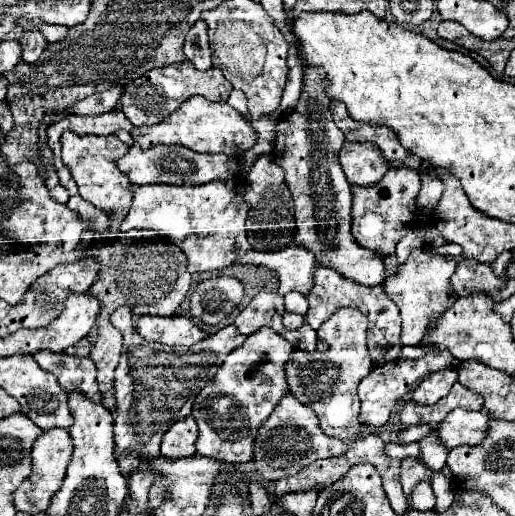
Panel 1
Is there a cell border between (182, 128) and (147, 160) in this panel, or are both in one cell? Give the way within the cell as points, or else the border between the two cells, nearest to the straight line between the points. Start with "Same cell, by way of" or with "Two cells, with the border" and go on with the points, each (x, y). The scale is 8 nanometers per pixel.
Two cells, with the border (135, 145), (140, 146), (144, 150), (157, 145), (182, 145), (197, 153), (225, 153), (225, 155), (238, 158)

